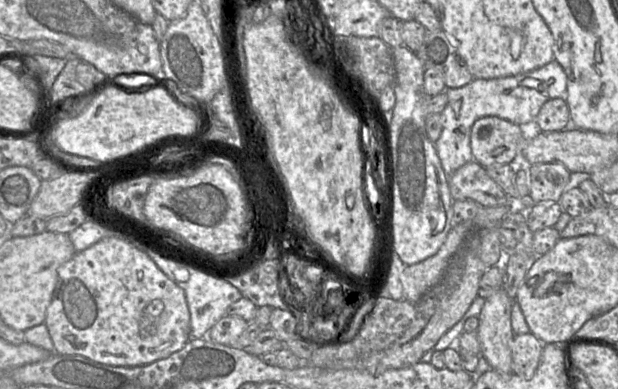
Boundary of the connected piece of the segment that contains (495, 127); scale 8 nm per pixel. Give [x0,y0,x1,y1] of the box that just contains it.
[470,116,526,168]

